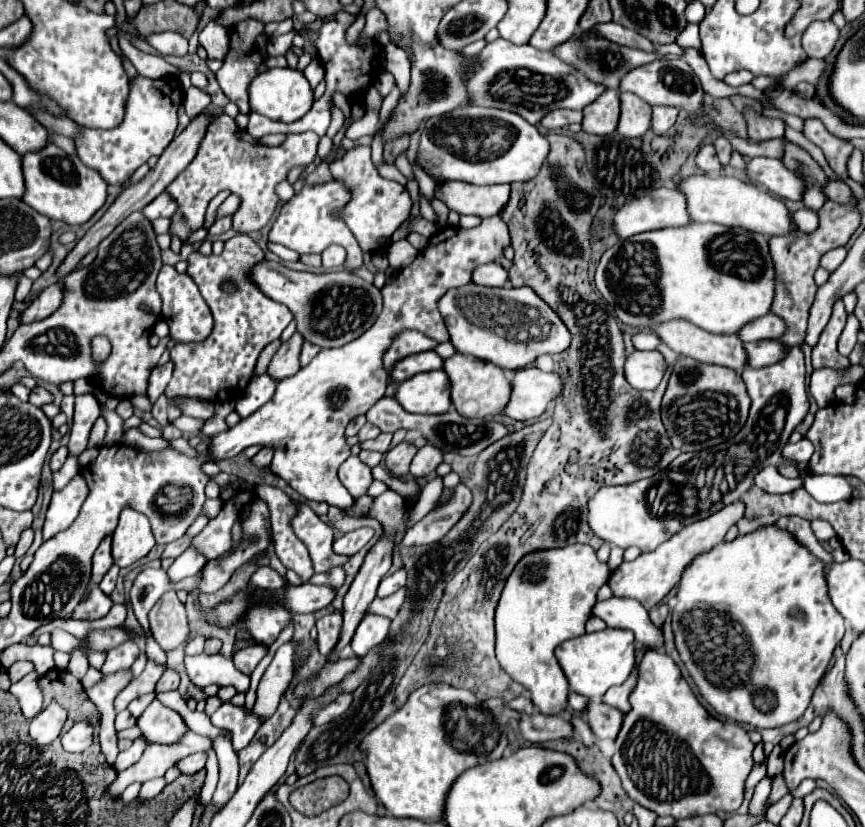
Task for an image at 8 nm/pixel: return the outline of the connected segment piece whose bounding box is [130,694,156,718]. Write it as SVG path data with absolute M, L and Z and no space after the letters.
M146 694L146 696L142 696L142 698L134 700L134 702L130 702L130 712L132 712L132 716L136 718L138 714L142 714L142 712L146 710L146 706L148 706L154 698L156 698L154 694Z

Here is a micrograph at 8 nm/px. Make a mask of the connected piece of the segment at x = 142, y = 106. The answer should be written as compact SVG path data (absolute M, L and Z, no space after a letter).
M138 76L130 86L124 122L112 130L82 128L82 138L76 142L80 160L96 168L108 184L124 184L124 180L150 156L160 156L172 142L178 126L178 106L182 102L180 84L174 78L150 80Z

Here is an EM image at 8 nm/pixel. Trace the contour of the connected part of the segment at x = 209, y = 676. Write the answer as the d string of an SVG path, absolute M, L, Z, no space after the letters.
M198 654L198 656L188 656L184 660L186 666L186 674L190 676L190 680L204 688L208 684L216 684L216 686L236 686L238 692L248 692L250 688L250 676L244 676L242 672L238 672L232 664L230 658L224 658L220 654L216 656L208 656L208 654Z

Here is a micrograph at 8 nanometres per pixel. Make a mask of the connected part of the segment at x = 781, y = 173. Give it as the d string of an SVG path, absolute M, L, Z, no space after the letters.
M752 158L746 166L746 174L784 200L802 200L802 192L806 190L804 176L790 172L774 158Z

